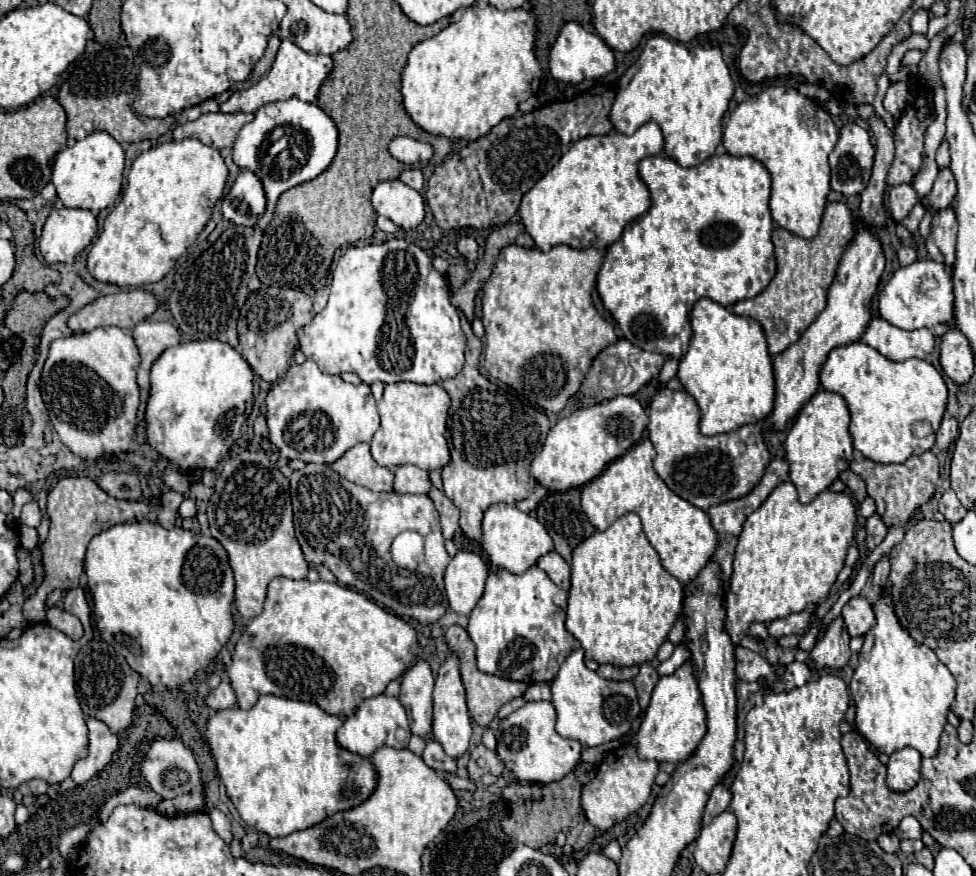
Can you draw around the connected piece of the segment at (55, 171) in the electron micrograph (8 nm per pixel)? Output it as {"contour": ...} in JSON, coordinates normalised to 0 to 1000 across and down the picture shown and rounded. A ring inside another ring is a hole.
{"contour":[[[96,150],[74,168],[64,170],[53,191],[53,209],[59,218],[61,229],[68,236],[92,239],[102,243],[105,239],[117,234],[125,218],[125,197],[127,197],[127,170],[123,163],[109,150]]]}

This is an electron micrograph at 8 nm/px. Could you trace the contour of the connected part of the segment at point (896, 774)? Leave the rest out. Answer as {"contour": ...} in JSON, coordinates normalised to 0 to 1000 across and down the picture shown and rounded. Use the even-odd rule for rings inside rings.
{"contour":[[[934,853],[914,860],[908,887],[910,898],[918,905],[934,901],[943,889],[943,869],[945,869],[943,860]]]}

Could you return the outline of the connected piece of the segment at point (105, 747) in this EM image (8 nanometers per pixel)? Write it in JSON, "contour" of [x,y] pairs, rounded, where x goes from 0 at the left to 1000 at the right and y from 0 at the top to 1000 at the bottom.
{"contour":[[[88,821],[90,832],[92,832],[92,850],[90,850],[90,864],[82,866],[76,873],[76,892],[78,894],[88,894],[92,887],[96,887],[100,880],[105,880],[121,857],[121,846],[123,839],[115,837],[109,825],[100,821]]]}

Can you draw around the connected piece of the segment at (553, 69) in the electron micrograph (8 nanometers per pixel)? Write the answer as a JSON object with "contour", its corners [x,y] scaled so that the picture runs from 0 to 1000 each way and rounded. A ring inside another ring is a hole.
{"contour":[[[584,24],[576,31],[568,54],[564,56],[564,83],[572,92],[594,95],[598,90],[613,90],[625,83],[631,76],[629,58],[621,51],[621,47],[609,38],[602,38],[596,29]]]}

